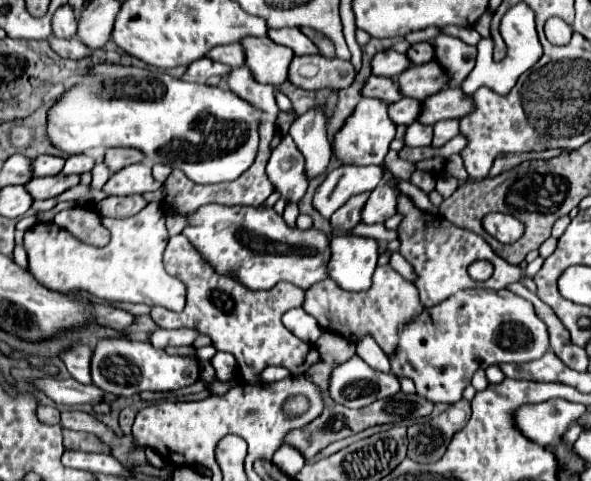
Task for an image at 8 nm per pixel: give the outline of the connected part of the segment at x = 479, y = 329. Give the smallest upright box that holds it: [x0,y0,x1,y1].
[391,289,549,403]

